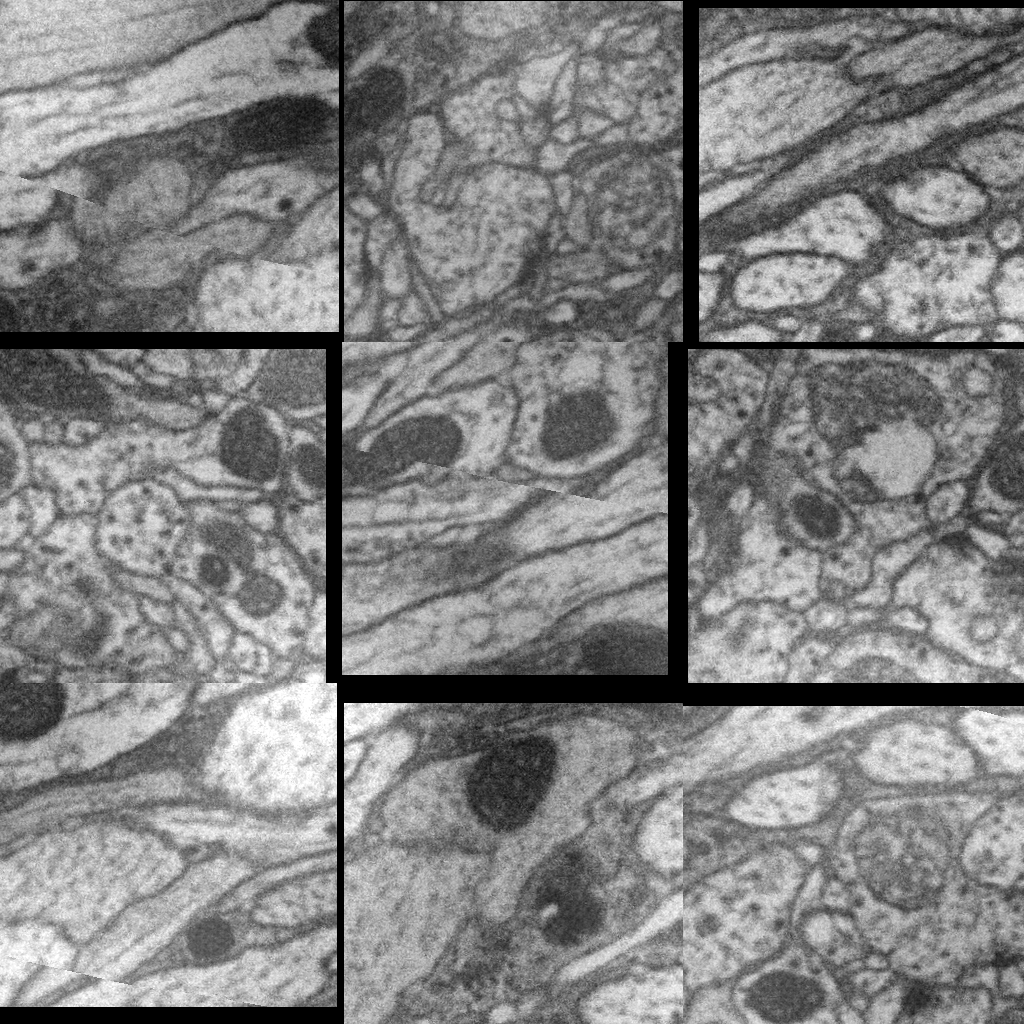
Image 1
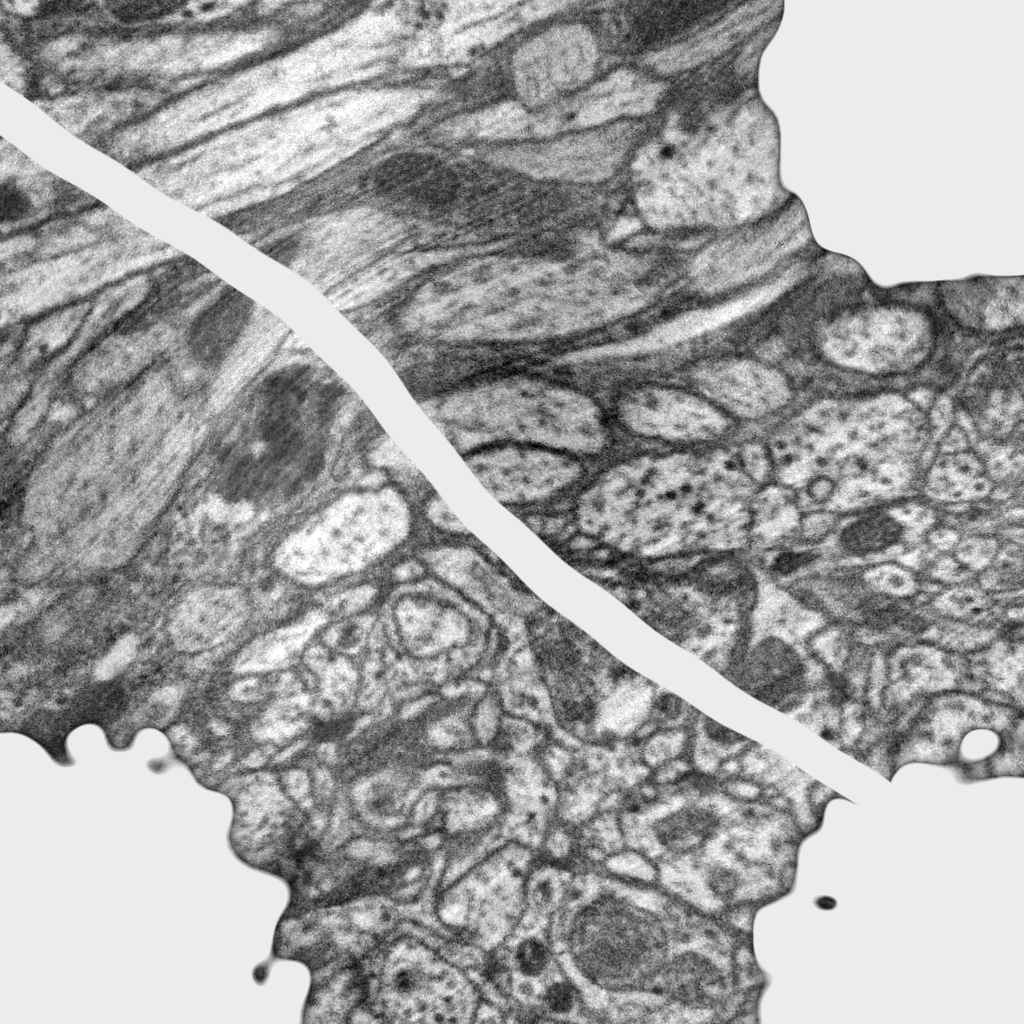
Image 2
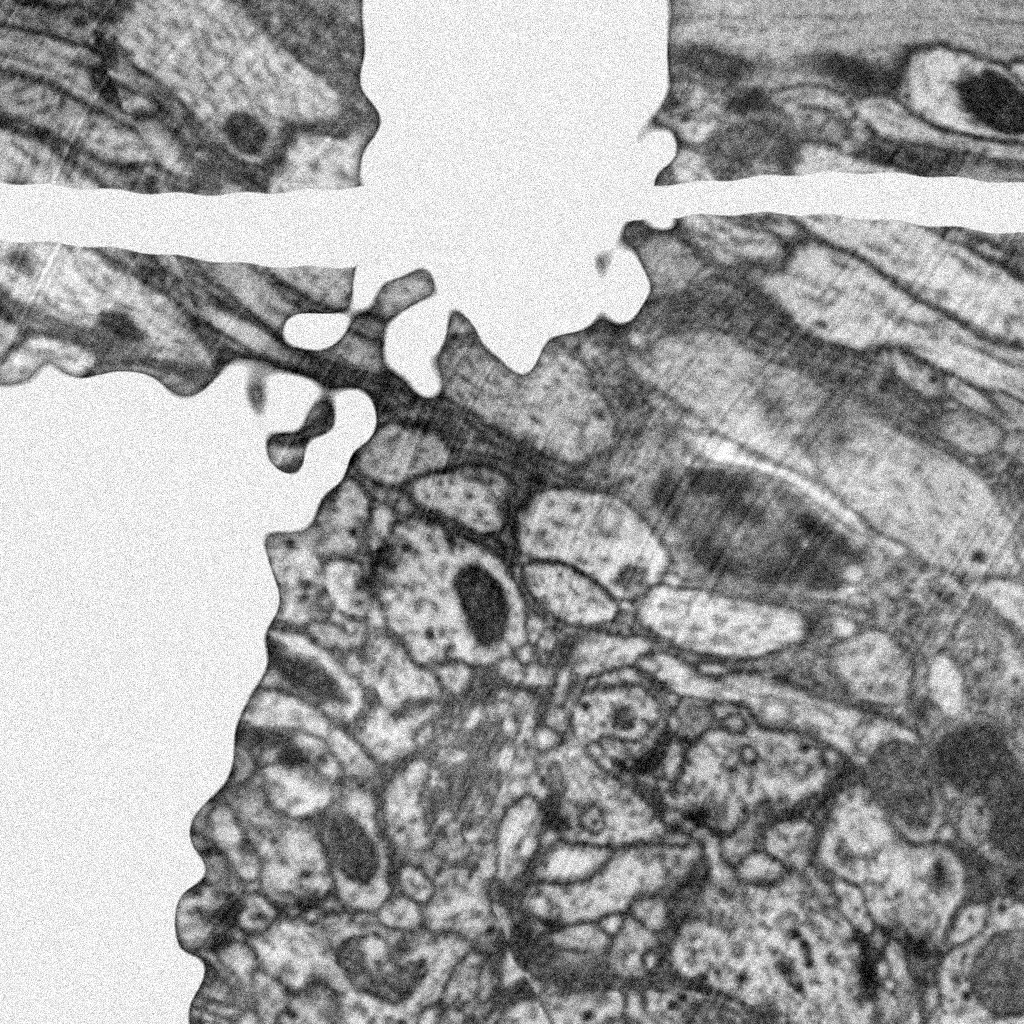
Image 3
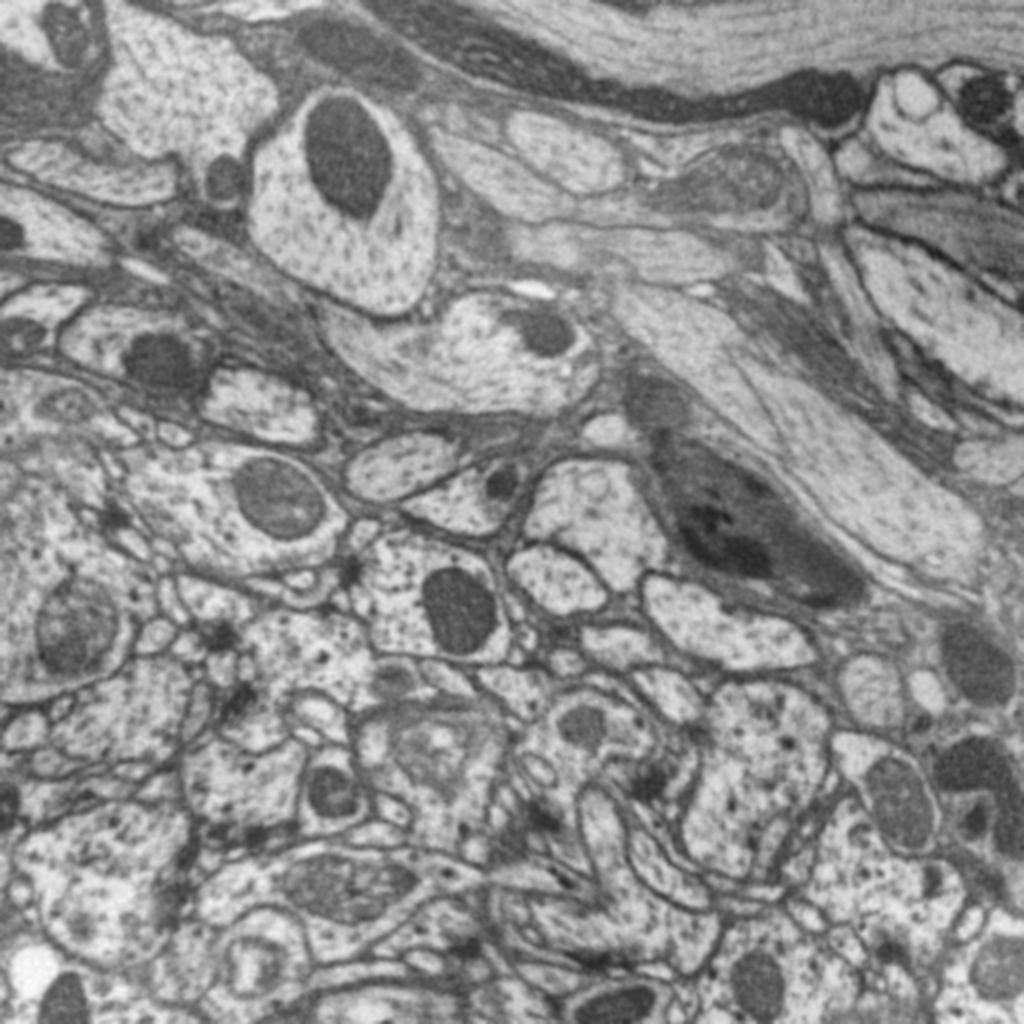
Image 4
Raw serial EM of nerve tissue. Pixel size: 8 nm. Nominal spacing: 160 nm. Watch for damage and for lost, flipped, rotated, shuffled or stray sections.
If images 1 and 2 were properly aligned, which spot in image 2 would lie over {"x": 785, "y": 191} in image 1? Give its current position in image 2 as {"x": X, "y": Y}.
{"x": 529, "y": 389}

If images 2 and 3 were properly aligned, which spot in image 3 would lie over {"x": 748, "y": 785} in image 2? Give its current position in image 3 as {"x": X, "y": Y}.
{"x": 323, "y": 916}

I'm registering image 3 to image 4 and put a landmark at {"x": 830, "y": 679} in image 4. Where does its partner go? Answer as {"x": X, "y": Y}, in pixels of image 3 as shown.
{"x": 845, "y": 654}

